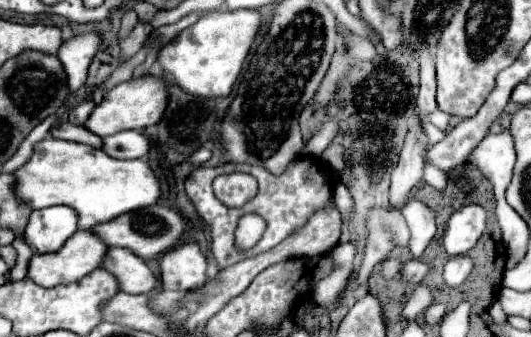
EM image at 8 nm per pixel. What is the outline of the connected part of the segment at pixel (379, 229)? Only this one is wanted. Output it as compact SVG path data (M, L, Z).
M374 208L368 214L366 226L368 226L368 242L358 272L360 280L368 280L374 264L386 260L396 246L406 246L410 238L402 214L390 208Z

